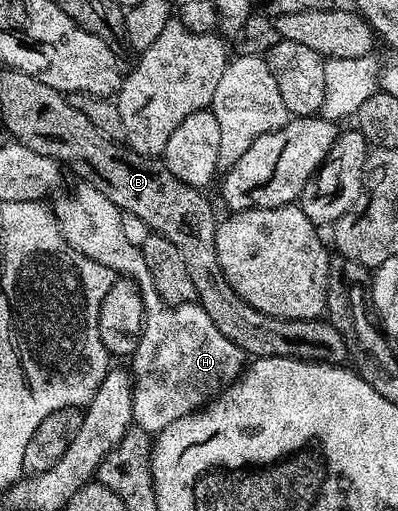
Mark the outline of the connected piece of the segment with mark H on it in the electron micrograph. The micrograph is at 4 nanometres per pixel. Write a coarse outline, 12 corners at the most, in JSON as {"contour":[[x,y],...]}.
{"contour":[[81,180],[51,209],[71,248],[137,282],[133,421],[212,402],[247,355],[196,302],[168,306],[123,211]]}

